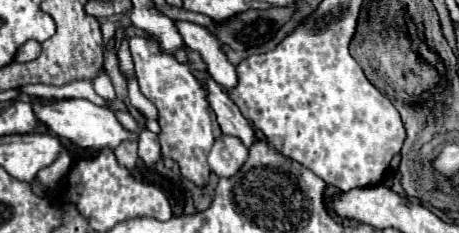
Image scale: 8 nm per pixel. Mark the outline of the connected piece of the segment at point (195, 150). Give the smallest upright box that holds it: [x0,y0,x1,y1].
[130,37,222,185]

